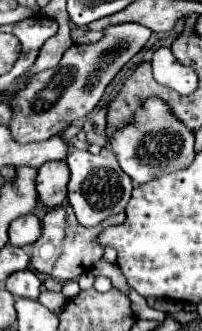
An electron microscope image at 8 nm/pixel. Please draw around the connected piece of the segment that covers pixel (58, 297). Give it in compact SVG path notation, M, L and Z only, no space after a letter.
M43 291L40 294L38 301L45 305L47 309L51 309L51 311L55 311L63 301L65 301L65 297L63 297L63 293L53 293L53 291Z

